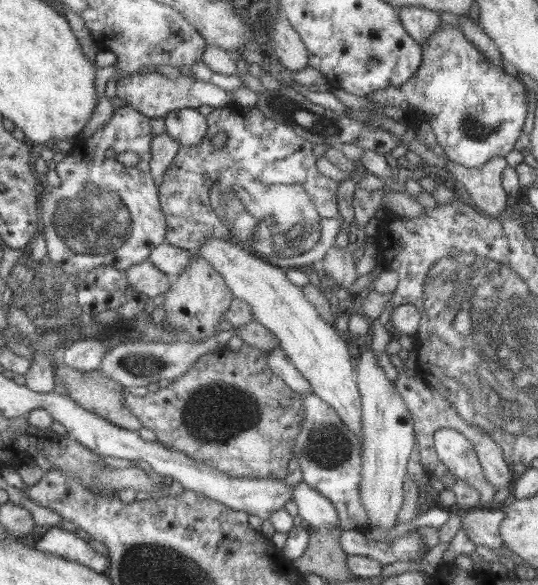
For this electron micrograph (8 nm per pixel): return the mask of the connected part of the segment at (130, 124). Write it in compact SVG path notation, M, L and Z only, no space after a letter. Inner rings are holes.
M126 104L114 108L109 120L91 136L74 139L70 151L56 164L59 186L39 190L46 261L71 274L81 275L101 265L113 265L113 268L126 271L130 266L143 262L152 248L166 241L166 223L158 202L158 188L153 183L149 169L149 142L153 138L151 123L149 117ZM127 151L139 157L132 168L125 168L121 162L115 160L118 154Z

